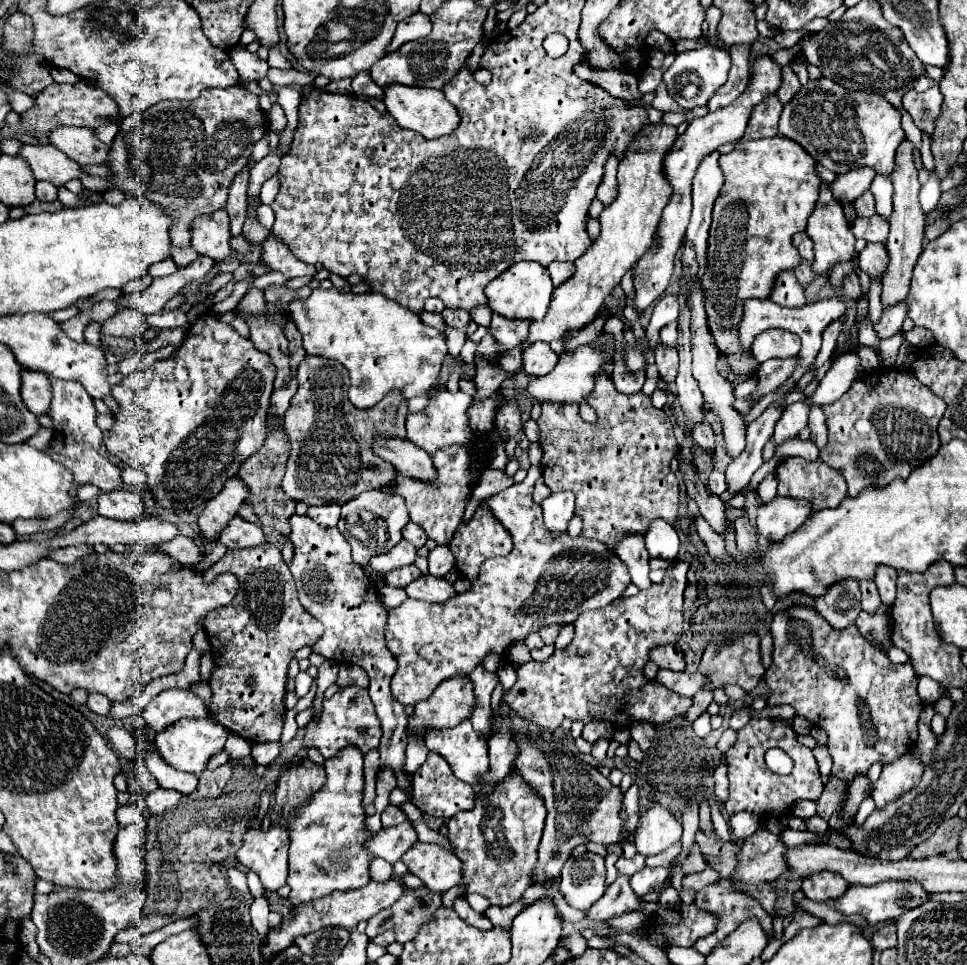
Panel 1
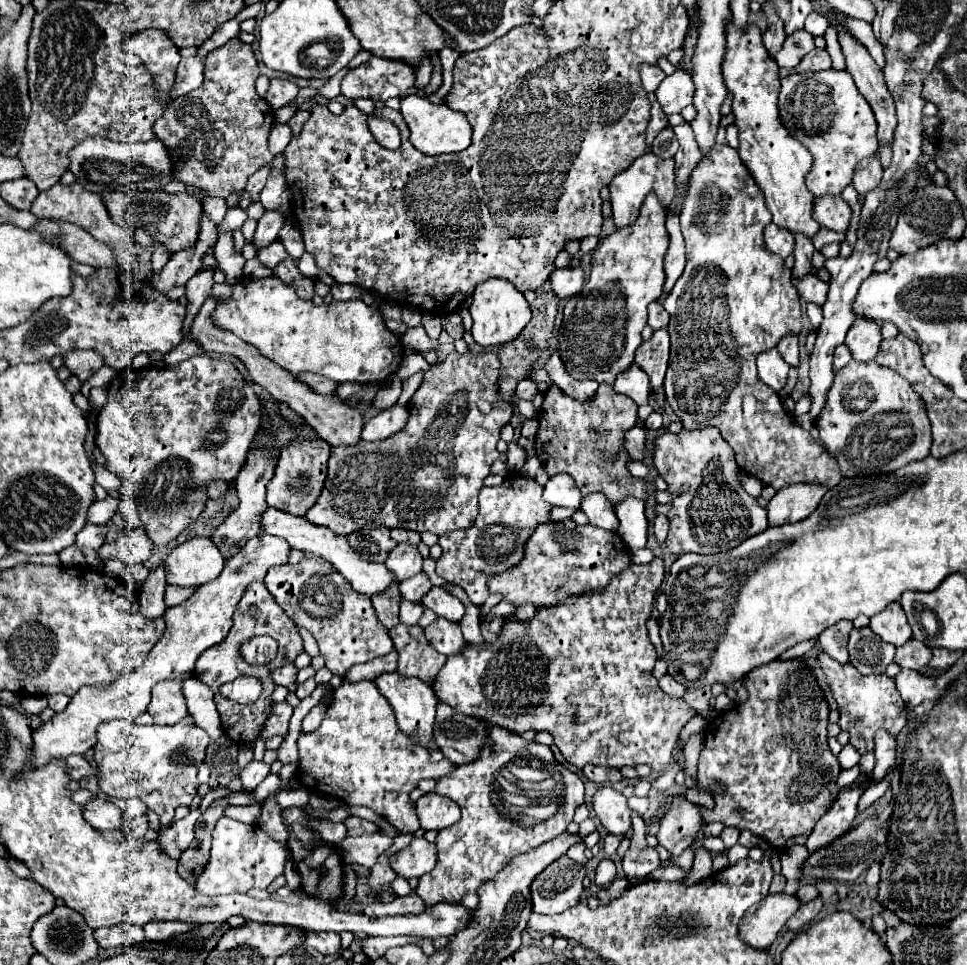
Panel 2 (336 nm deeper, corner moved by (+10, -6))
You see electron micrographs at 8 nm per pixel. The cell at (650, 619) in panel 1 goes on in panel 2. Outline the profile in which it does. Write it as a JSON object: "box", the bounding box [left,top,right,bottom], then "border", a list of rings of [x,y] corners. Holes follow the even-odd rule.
{"box":[432,558,696,772],"border":[[[654,558],[648,564],[630,564],[626,570],[622,570],[622,574],[618,574],[618,578],[614,578],[614,582],[610,582],[610,586],[606,586],[606,590],[600,590],[600,592],[594,592],[594,594],[570,596],[564,604],[536,610],[536,614],[530,620],[524,620],[524,622],[518,620],[514,614],[508,616],[494,642],[484,642],[484,644],[478,644],[478,646],[466,642],[466,646],[462,648],[462,654],[448,656],[446,664],[438,672],[436,682],[432,686],[438,700],[450,704],[456,712],[488,720],[490,724],[500,726],[500,728],[508,728],[510,732],[526,732],[526,730],[550,732],[554,736],[554,744],[560,748],[566,762],[574,764],[576,768],[584,768],[586,764],[594,764],[594,766],[608,766],[608,768],[620,770],[624,766],[634,768],[638,764],[648,764],[656,772],[664,772],[672,762],[670,754],[672,754],[672,748],[678,742],[682,728],[686,726],[686,722],[690,718],[696,716],[696,710],[690,708],[682,698],[670,698],[668,694],[664,694],[658,686],[658,680],[652,676],[656,652],[654,652],[654,646],[650,644],[650,638],[648,638],[646,618],[652,614],[654,600],[656,600],[656,594],[660,590],[662,580],[664,580],[664,562],[660,558]]]}

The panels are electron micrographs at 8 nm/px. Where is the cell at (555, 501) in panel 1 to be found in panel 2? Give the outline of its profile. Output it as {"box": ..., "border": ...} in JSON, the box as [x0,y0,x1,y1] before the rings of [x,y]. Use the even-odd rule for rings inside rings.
{"box":[544,474,582,508],"border":[[[556,474],[548,480],[544,488],[544,500],[552,506],[578,508],[582,502],[582,494],[568,474]]]}

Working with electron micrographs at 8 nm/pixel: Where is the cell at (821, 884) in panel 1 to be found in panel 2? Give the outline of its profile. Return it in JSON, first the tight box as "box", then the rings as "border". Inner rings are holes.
{"box":[786,898,822,932],"border":[[[820,898],[802,904],[802,906],[798,908],[798,912],[786,922],[786,928],[788,928],[788,930],[794,930],[794,932],[802,930],[802,926],[810,924],[810,922],[816,918],[816,914],[820,912],[820,908],[822,908],[822,900],[820,900]]]}

